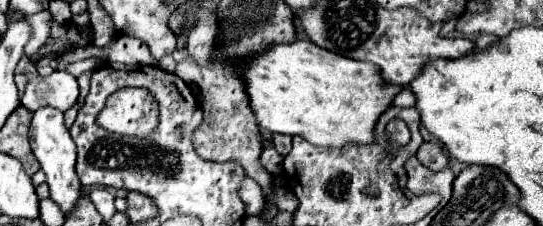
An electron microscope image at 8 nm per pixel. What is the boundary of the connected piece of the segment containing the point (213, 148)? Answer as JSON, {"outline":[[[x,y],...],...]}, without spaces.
{"outline":[[[184,58],[176,66],[176,76],[182,80],[190,80],[200,88],[202,94],[202,112],[204,120],[200,128],[194,132],[194,148],[204,160],[214,160],[214,162],[228,162],[234,160],[238,162],[244,172],[254,178],[260,186],[264,196],[272,196],[272,174],[264,170],[264,166],[258,162],[260,154],[264,150],[264,140],[262,134],[258,132],[258,122],[254,120],[254,112],[250,112],[250,100],[246,100],[246,88],[242,88],[242,80],[218,60],[218,64],[206,64],[202,68],[200,64],[194,64],[194,60]]]}

